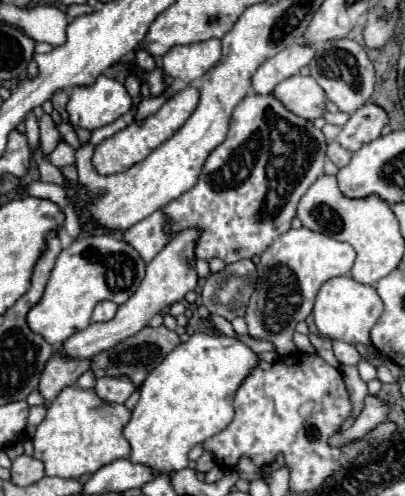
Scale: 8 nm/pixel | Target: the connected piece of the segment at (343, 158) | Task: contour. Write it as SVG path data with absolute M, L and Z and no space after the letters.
M330 142L330 144L328 144L326 156L328 156L338 168L344 168L344 166L350 162L350 152L346 152L338 142Z

